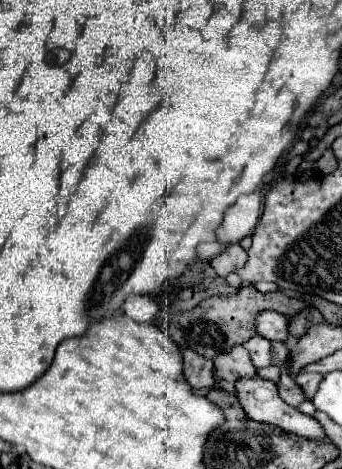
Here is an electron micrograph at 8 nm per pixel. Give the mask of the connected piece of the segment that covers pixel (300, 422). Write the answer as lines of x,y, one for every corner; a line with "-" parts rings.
242,377
234,383
234,387
236,387
234,395
236,395
236,399
238,399
238,403
244,409
248,419
260,421
260,423
270,423
270,425
280,427
282,431
296,433
296,435
302,435
302,437
308,437
308,439
326,439
326,435
322,435
322,427
318,427
318,423
314,423
314,419
310,415
300,413
296,407
286,405
278,397
274,381
264,381
260,377

